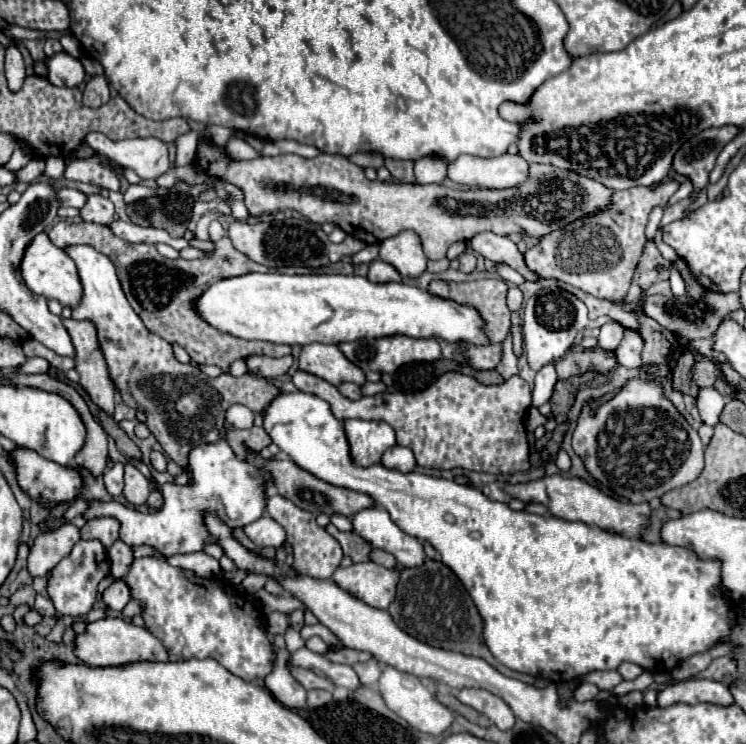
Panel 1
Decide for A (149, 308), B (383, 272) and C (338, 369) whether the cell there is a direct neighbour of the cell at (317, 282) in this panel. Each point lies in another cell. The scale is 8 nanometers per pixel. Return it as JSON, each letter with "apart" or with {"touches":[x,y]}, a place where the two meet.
{"A":{"touches":[229,333]},"B":{"touches":[382,283]},"C":{"touches":[320,342]}}

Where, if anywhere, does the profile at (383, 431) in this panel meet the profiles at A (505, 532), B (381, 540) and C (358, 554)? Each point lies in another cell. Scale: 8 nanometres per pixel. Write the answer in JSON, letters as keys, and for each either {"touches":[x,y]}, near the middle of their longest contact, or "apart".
{"A":{"touches":[349,451]},"B":"apart","C":"apart"}

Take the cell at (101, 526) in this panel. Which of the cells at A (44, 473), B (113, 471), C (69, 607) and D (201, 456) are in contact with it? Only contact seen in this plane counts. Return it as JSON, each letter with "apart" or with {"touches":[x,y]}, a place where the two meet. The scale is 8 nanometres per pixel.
{"A":"apart","B":"apart","C":{"touches":[96,539]},"D":{"touches":[112,517]}}

